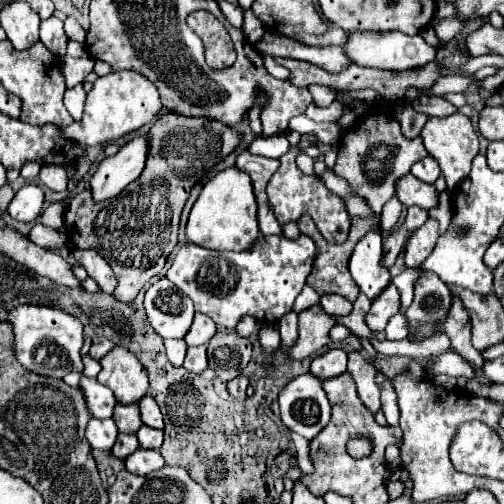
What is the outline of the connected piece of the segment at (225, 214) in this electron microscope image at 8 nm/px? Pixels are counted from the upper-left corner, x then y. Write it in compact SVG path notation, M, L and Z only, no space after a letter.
M235 166L217 172L211 180L207 180L201 188L197 202L191 208L187 222L187 240L211 248L211 250L247 250L259 238L257 226L257 204L253 196L251 178L237 170Z

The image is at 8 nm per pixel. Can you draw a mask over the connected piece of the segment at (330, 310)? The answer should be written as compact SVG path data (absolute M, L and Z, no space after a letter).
M337 294L321 296L321 306L327 314L349 314L351 312L351 302Z

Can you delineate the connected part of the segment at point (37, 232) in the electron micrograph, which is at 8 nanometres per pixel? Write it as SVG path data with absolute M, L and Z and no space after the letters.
M37 222L31 232L29 232L29 240L35 242L41 248L65 248L69 244L65 230L55 230L55 228L47 228L41 222Z

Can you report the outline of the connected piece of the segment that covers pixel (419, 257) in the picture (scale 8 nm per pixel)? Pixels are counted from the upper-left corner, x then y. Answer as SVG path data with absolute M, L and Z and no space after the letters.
M421 226L421 228L417 228L411 234L411 238L405 246L405 264L409 268L421 266L421 262L425 262L425 258L435 248L437 238L439 238L439 226Z

